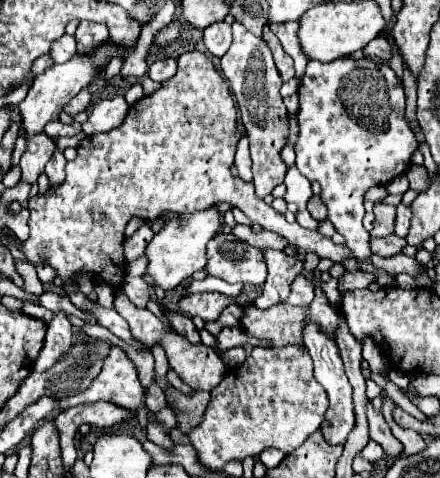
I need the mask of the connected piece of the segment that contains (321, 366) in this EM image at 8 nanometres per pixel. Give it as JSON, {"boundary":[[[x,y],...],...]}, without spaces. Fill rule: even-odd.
{"boundary":[[[308,324],[304,328],[304,346],[306,346],[310,358],[314,360],[314,378],[318,384],[322,384],[322,388],[328,394],[328,402],[330,402],[330,406],[324,414],[324,422],[320,426],[320,432],[330,446],[344,446],[348,440],[348,434],[356,426],[356,414],[354,414],[354,402],[352,402],[352,386],[350,386],[348,376],[344,372],[342,358],[338,354],[336,344],[330,338],[326,338],[314,324]]]}

